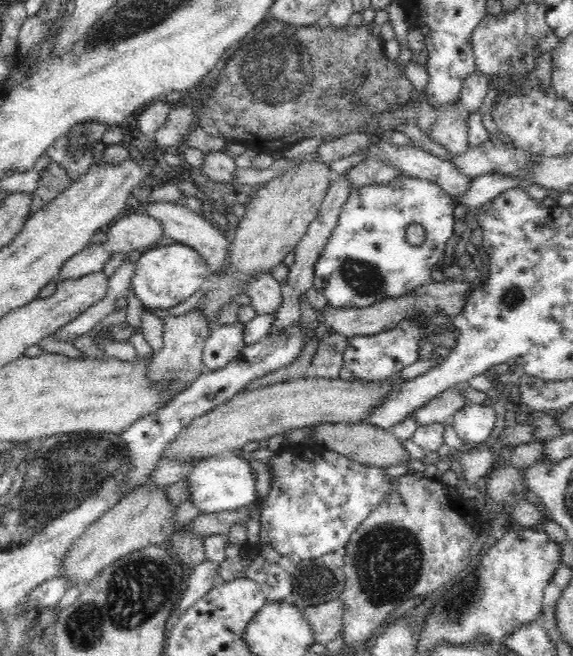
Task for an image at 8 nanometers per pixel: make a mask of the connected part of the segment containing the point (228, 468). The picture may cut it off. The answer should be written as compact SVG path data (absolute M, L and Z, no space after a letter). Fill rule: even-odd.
M233 454L208 457L199 462L199 464L190 471L186 480L189 483L189 499L199 513L219 513L226 510L242 510L248 505L256 502L256 481L249 462L240 456Z

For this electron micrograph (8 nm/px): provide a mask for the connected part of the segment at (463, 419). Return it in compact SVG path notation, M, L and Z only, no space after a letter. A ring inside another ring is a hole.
M478 403L466 404L452 417L452 426L466 444L481 445L496 426L496 410Z

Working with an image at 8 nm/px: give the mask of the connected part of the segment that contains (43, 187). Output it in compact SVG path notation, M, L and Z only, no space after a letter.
M51 161L46 170L40 173L38 188L33 192L30 205L30 216L37 210L44 208L52 202L59 194L62 194L72 184L71 178L66 170L57 162Z

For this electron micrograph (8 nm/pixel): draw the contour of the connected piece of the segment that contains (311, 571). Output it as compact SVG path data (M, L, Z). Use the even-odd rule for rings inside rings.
M337 552L313 559L293 563L301 575L292 578L293 595L302 606L316 606L339 598L345 585L345 552Z

